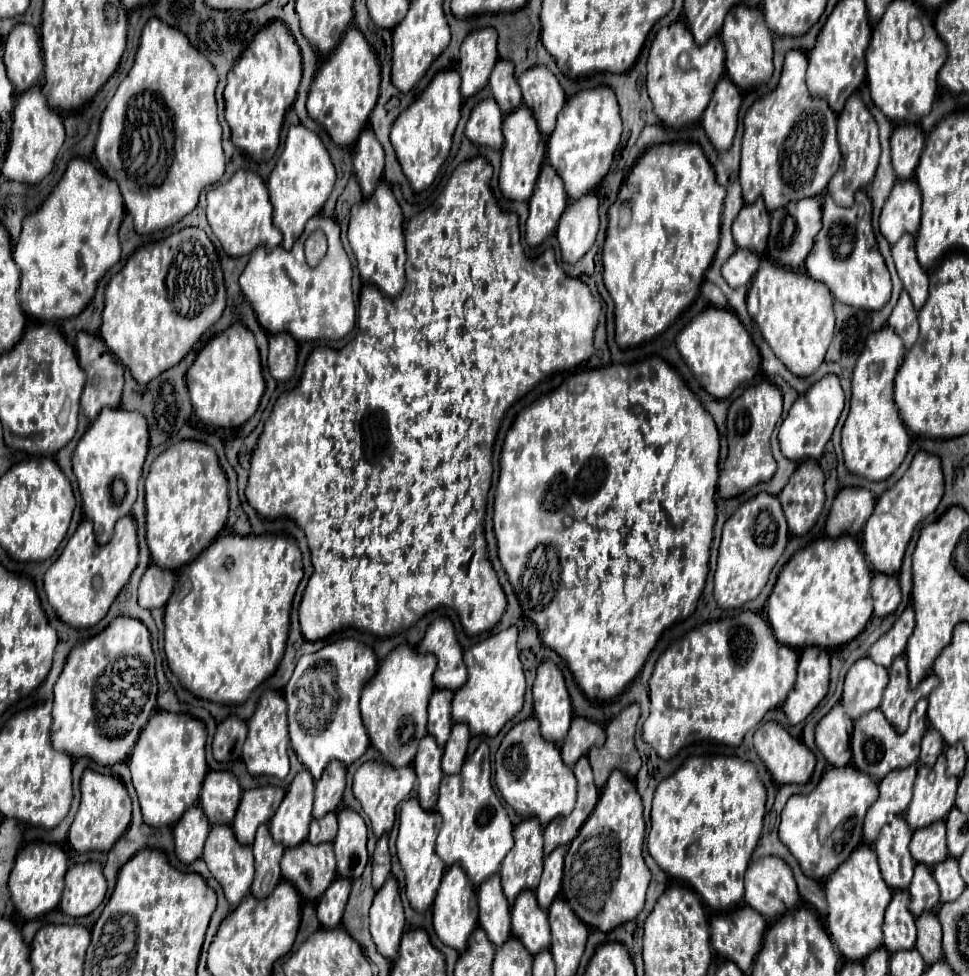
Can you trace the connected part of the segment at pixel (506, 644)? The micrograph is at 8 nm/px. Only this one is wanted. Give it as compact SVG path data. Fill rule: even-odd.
M512 625L476 643L464 653L464 663L468 667L468 681L454 693L452 719L468 723L472 735L494 737L504 727L504 723L522 709L526 683L524 683L522 663L518 659L516 637L518 637L518 629Z

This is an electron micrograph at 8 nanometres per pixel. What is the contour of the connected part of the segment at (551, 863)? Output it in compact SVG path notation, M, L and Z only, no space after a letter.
M566 845L556 847L550 855L544 857L544 873L540 879L540 885L536 889L538 905L546 911L550 903L556 899L562 883L562 865L564 865L564 855L566 855Z

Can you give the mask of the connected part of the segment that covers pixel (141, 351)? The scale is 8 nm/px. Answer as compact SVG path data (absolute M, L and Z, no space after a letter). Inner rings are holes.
M188 227L158 243L142 245L128 257L122 271L106 285L100 337L108 345L110 353L130 369L138 383L148 383L158 373L184 359L202 333L220 319L224 305L226 291L216 249L202 229Z

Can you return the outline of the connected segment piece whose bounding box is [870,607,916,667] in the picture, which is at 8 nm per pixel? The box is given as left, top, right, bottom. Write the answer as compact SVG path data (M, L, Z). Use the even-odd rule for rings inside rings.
M906 607L906 611L896 619L890 631L886 631L872 647L870 647L870 657L874 663L890 667L894 657L902 655L906 651L906 643L914 631L914 609Z

